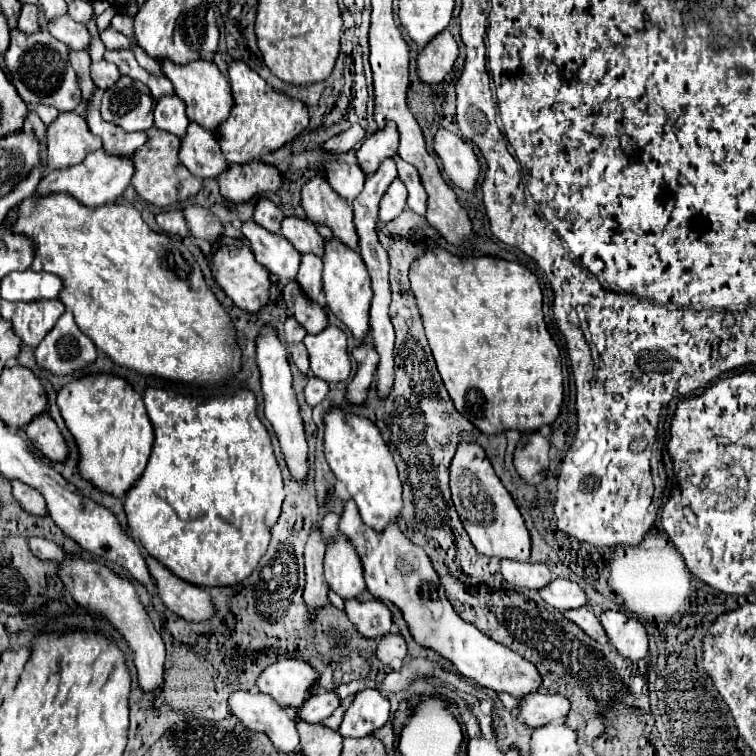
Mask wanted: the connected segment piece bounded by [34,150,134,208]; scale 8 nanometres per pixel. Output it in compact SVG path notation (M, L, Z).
M98 150L94 154L88 154L88 158L82 164L78 164L78 166L70 166L70 168L64 168L64 170L50 170L38 182L34 198L42 198L42 196L48 196L48 194L64 192L64 194L74 196L80 204L84 204L88 208L104 206L104 204L114 204L116 198L130 184L132 174L134 174L134 166L132 166L130 158L108 156L108 154L104 154L104 150Z

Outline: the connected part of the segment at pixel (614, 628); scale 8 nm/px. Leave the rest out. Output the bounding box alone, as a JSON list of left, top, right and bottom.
[600,610,648,662]

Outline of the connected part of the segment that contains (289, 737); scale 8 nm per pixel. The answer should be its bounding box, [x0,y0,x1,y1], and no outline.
[228,690,298,752]

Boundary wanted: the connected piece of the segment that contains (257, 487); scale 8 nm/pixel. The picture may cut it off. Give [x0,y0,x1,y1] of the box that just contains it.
[124,388,284,588]

